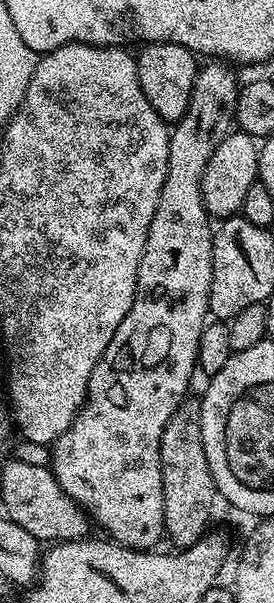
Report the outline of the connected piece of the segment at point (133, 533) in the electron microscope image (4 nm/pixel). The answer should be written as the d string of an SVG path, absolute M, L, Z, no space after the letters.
M208 62L196 73L194 90L190 94L190 106L186 106L186 114L182 114L180 120L175 121L168 138L168 165L166 166L166 182L162 182L162 194L158 198L158 210L154 210L154 222L150 222L150 230L146 238L146 246L142 254L142 262L138 266L138 278L136 279L136 301L130 306L126 318L116 327L114 338L110 338L110 346L102 354L102 358L94 366L92 377L88 383L88 398L84 401L74 422L64 433L51 445L52 461L50 467L56 475L56 481L66 490L66 494L76 505L85 512L93 521L96 520L105 528L107 535L115 540L117 544L123 544L126 548L137 550L152 550L161 539L165 539L164 530L164 495L162 494L162 470L160 469L160 443L162 442L162 430L166 430L166 422L178 410L178 406L184 403L189 395L188 383L192 380L192 371L197 371L198 365L196 355L200 339L206 327L206 319L209 315L208 299L210 298L210 282L212 281L212 238L214 235L214 224L208 215L206 206L202 202L200 187L202 186L202 174L206 170L206 162L210 162L210 154L228 136L234 128L234 117L236 114L236 99L240 93L241 85L236 84L236 76L231 72L233 69L224 62Z

